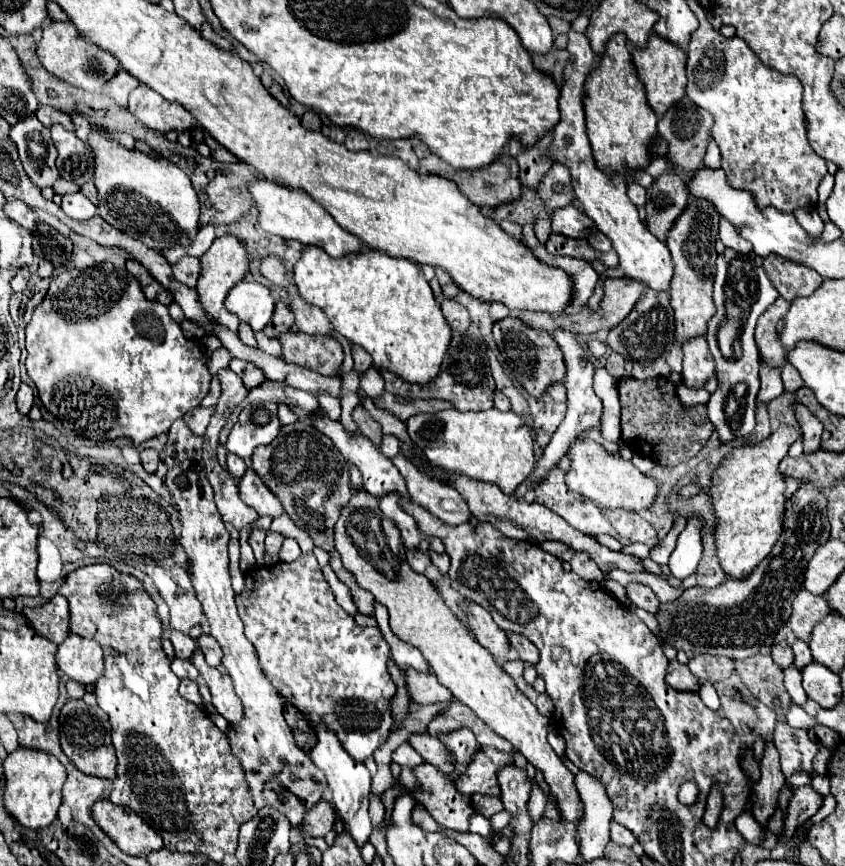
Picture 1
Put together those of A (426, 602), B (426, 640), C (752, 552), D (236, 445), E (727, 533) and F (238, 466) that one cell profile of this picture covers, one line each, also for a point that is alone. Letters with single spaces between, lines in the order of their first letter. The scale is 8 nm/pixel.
A B
C E
D
F

